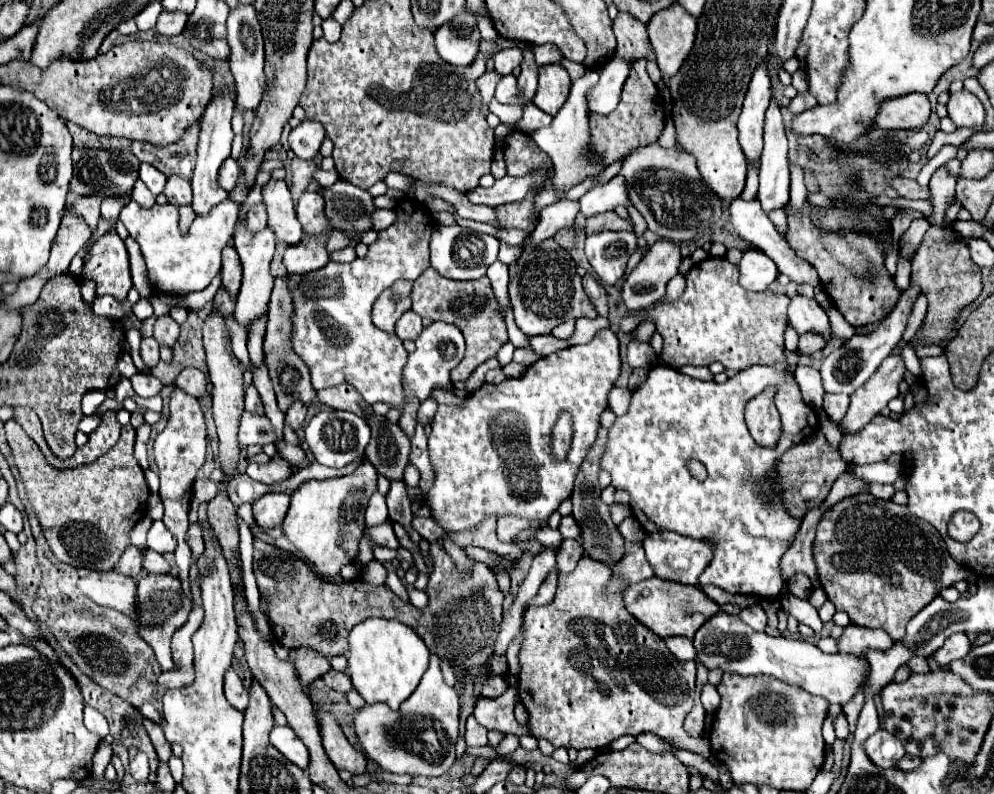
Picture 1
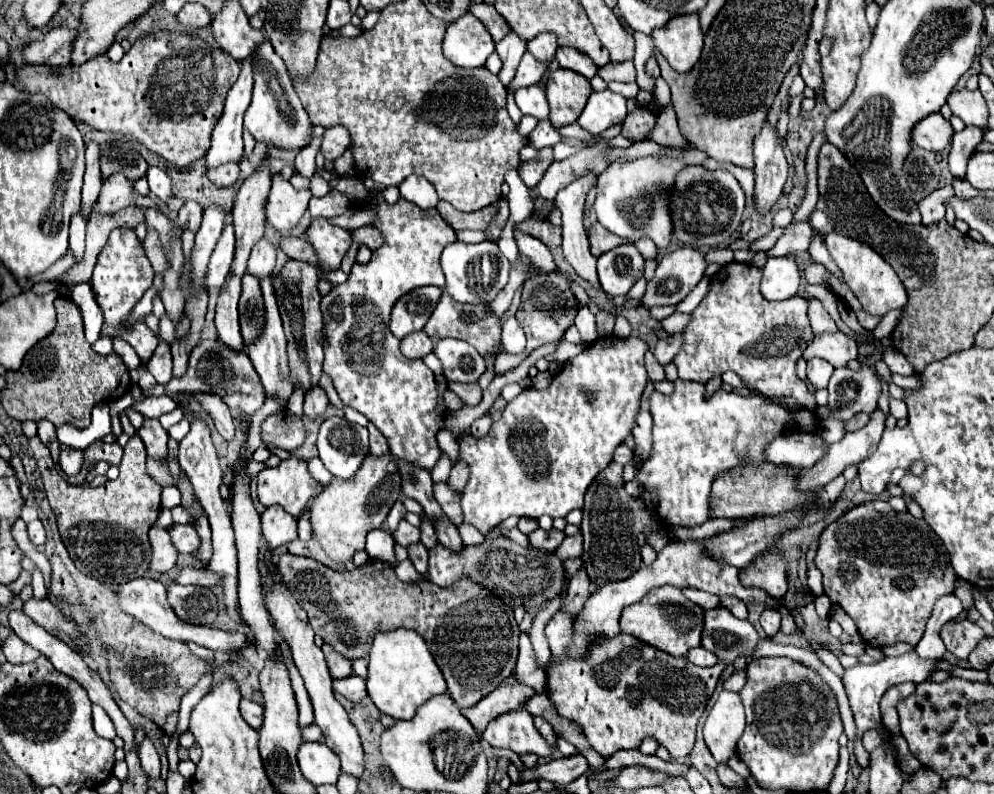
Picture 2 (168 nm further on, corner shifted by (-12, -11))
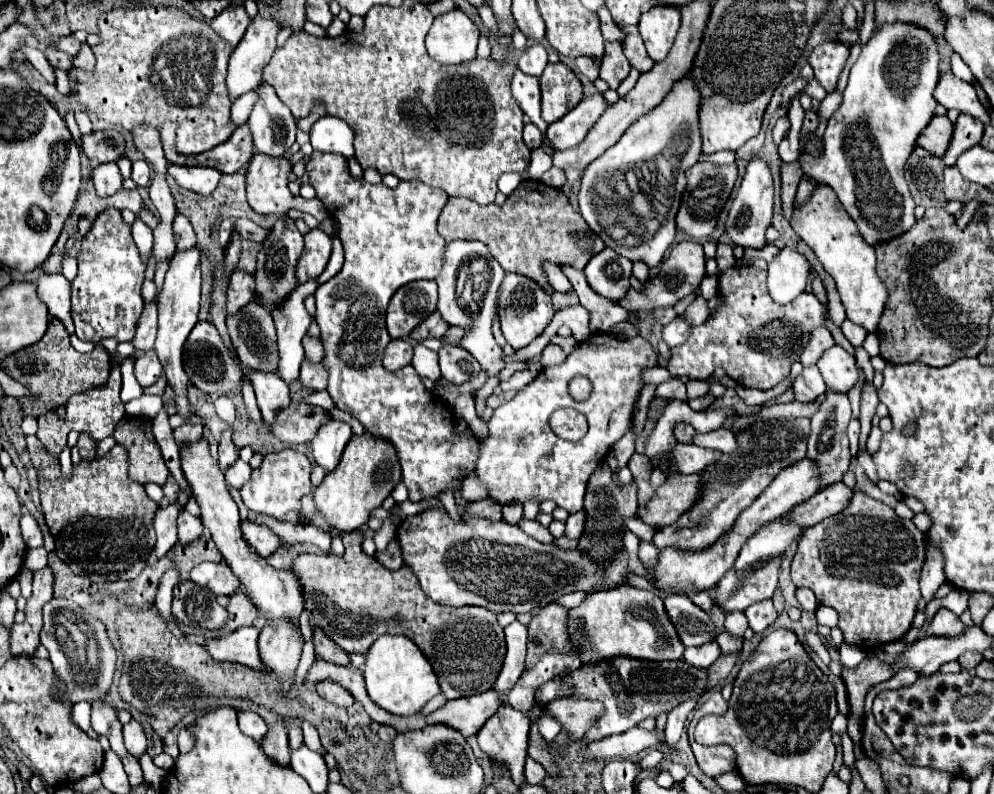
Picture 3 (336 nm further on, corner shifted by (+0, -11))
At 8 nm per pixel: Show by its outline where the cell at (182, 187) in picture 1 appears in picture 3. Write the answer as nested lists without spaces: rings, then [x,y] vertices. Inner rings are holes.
[[[178,213],[174,219],[174,235],[176,235],[178,249],[188,249],[188,247],[196,245],[196,233],[192,229],[192,223],[182,213]]]

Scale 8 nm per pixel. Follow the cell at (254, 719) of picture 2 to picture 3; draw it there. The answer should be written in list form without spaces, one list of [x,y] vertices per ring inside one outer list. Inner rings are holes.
[[[240,709],[238,711],[238,725],[240,725],[240,731],[244,735],[252,737],[254,741],[260,741],[266,735],[266,729],[268,729],[266,721],[250,709]]]

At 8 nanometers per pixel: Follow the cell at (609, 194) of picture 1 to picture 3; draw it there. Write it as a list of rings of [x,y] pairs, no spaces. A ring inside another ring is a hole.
[[[688,77],[680,79],[676,87],[668,93],[668,97],[660,103],[660,107],[654,107],[652,113],[642,115],[638,123],[632,123],[628,131],[620,137],[620,141],[610,147],[604,155],[594,159],[594,163],[588,165],[588,169],[582,175],[582,185],[580,185],[580,215],[586,219],[590,229],[598,233],[606,247],[618,251],[620,255],[628,257],[630,261],[644,261],[648,267],[654,267],[660,263],[664,251],[672,245],[674,235],[676,235],[676,211],[680,205],[680,195],[686,187],[686,177],[684,171],[698,161],[698,155],[702,153],[702,143],[700,143],[700,131],[698,131],[698,105],[700,105],[700,93],[692,87],[692,81]],[[664,161],[664,167],[656,167],[656,163]],[[626,171],[634,171],[638,179],[642,179],[642,215],[636,213],[634,209],[634,193],[630,185],[626,183]],[[668,185],[670,185],[670,195],[668,195]]]

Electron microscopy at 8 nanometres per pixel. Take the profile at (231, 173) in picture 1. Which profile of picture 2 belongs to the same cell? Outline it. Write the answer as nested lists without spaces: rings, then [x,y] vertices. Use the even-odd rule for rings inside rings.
[[[226,163],[224,167],[214,167],[212,171],[206,171],[206,177],[216,187],[230,187],[238,179],[238,173],[240,173],[238,163]]]

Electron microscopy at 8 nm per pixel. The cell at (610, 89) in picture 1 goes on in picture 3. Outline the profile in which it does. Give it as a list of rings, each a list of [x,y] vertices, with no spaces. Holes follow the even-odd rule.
[[[600,93],[584,95],[582,101],[568,115],[548,127],[546,137],[552,141],[554,149],[574,147],[588,135],[588,131],[604,115],[606,109],[608,101]]]

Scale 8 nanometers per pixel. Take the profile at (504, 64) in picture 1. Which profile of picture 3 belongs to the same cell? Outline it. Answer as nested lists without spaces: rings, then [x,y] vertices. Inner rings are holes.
[[[540,43],[530,45],[530,47],[518,57],[518,69],[524,71],[526,75],[540,77],[546,65],[548,65],[548,53],[546,53],[544,45],[540,45]]]

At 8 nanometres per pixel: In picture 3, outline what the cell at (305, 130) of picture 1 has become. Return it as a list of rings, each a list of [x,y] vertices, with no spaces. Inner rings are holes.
[[[320,117],[310,129],[310,143],[314,151],[352,157],[354,155],[352,141],[354,141],[352,129],[348,127],[348,123],[336,117]]]

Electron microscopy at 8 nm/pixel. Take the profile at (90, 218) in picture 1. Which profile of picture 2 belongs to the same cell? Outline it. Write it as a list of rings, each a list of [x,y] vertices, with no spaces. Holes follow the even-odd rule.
[[[110,175],[106,181],[102,181],[100,199],[96,201],[98,211],[116,213],[128,205],[158,208],[151,198],[138,195],[134,189],[134,183],[128,183],[128,179],[124,179],[124,175]]]

